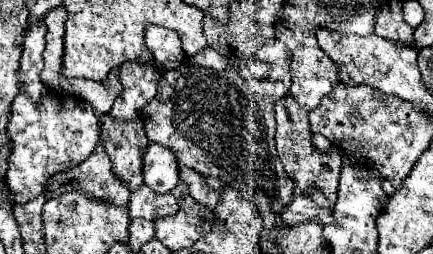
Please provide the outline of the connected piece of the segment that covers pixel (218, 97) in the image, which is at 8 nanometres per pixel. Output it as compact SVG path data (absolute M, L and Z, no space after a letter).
M271 44L263 48L261 58L267 64L273 64L269 80L263 82L241 80L241 76L237 76L237 72L229 72L229 68L217 72L183 64L175 70L167 70L161 74L157 94L153 100L149 100L149 104L145 104L145 108L141 108L139 118L145 124L149 142L169 148L177 156L179 164L193 168L201 176L219 178L223 184L237 188L243 196L253 198L253 204L261 214L279 214L295 194L295 184L289 180L289 176L285 176L283 164L275 152L275 102L281 100L281 96L285 96L291 88L291 52L285 48L285 44Z

